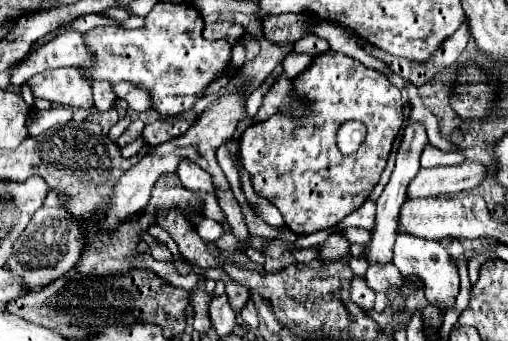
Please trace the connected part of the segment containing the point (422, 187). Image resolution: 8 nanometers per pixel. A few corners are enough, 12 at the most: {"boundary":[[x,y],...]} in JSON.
{"boundary":[[476,160],[420,168],[408,198],[454,196],[490,174]]}

